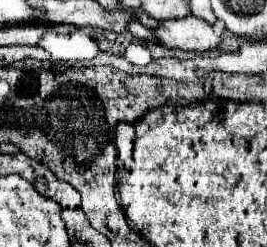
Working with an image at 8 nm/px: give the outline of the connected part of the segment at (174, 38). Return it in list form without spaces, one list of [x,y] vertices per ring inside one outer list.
[[[188,16],[182,20],[160,20],[160,24],[152,28],[152,32],[164,48],[206,52],[220,42],[220,34],[208,22],[196,16]]]

